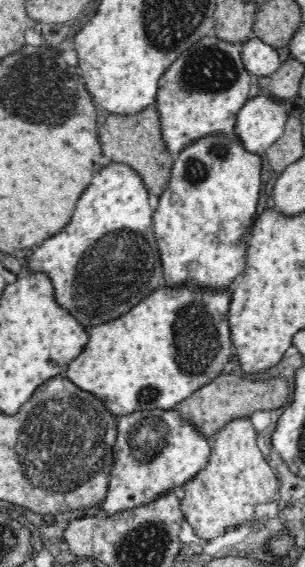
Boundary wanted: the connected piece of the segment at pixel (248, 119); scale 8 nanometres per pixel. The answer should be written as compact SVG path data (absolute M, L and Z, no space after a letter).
M255 94L239 108L235 133L249 151L261 152L283 136L289 111L287 99Z

